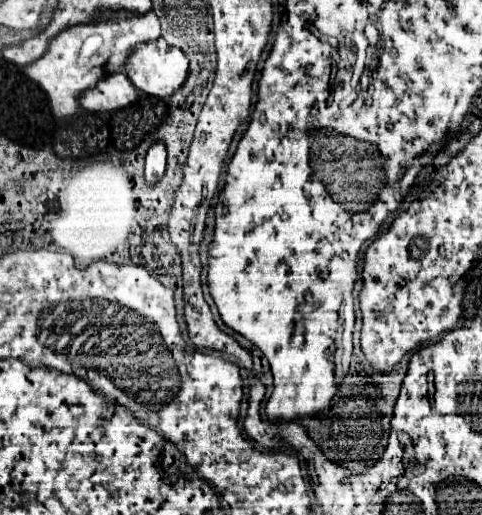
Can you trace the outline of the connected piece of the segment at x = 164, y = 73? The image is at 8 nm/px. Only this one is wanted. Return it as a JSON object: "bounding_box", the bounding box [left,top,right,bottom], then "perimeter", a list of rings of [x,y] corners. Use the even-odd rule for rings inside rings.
{"bounding_box":[125,38,189,98],"perimeter":[[[157,38],[155,42],[145,42],[143,46],[135,46],[135,50],[131,50],[125,62],[127,78],[141,92],[157,98],[167,98],[175,90],[179,90],[187,78],[187,70],[189,70],[189,60],[185,58],[185,54],[179,48],[173,48],[167,42],[163,42],[163,38]]]}

